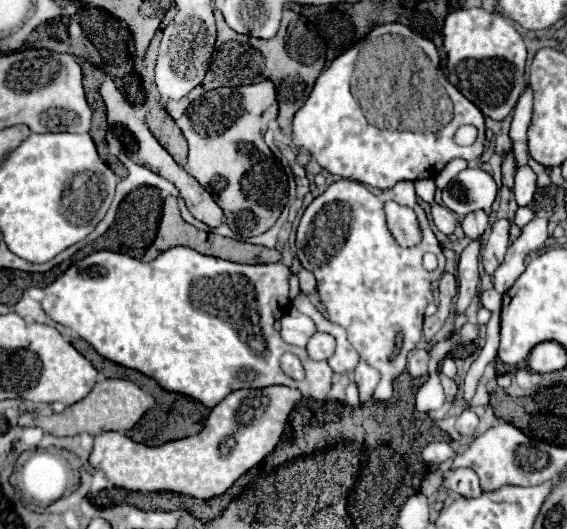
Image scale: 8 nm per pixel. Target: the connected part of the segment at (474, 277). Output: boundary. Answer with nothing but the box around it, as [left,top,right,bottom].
[453,240,481,316]

